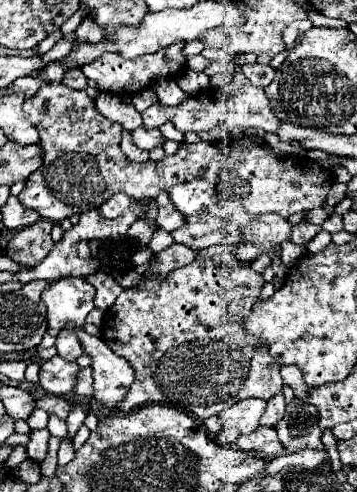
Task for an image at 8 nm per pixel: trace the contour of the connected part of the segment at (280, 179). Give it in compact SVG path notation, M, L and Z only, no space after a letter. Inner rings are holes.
M49 82L41 86L39 92L31 100L25 100L23 110L29 114L29 120L39 130L39 136L41 136L39 146L43 150L43 164L39 170L35 170L29 176L19 198L23 206L37 210L43 218L51 222L61 222L75 214L83 214L87 210L99 208L103 202L107 202L117 192L125 192L131 198L153 200L157 198L161 190L167 190L171 202L187 220L187 224L181 230L173 232L175 242L187 244L193 250L203 250L207 246L217 246L217 244L239 244L243 226L247 226L253 218L259 218L265 212L275 212L287 218L295 212L313 210L313 208L323 206L325 196L333 184L331 172L327 172L321 164L305 156L293 158L293 156L273 154L267 142L257 136L241 138L233 142L219 142L219 144L209 144L209 142L199 142L199 144L189 144L189 146L181 144L177 154L165 156L161 162L135 164L127 160L127 156L119 148L123 126L119 122L107 120L97 110L95 102L87 96L87 92L73 90L65 86L63 82Z

